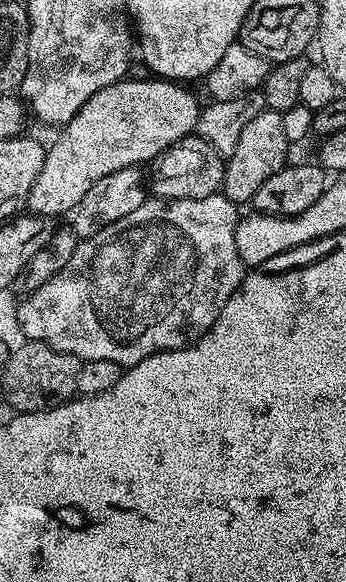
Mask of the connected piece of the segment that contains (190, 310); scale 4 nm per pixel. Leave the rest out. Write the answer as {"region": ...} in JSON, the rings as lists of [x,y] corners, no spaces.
{"region":[[[220,192],[206,196],[202,200],[174,200],[173,198],[146,200],[138,208],[134,208],[130,216],[122,216],[122,220],[102,228],[94,236],[80,239],[79,244],[74,248],[74,256],[70,256],[66,268],[62,268],[58,276],[46,280],[42,288],[38,288],[21,301],[24,303],[16,310],[16,322],[20,325],[21,332],[25,334],[23,337],[30,342],[45,342],[50,348],[72,354],[85,362],[114,360],[114,364],[118,364],[121,368],[138,364],[152,354],[162,353],[163,350],[180,350],[183,346],[195,342],[216,323],[226,300],[234,296],[246,273],[245,264],[238,256],[238,244],[234,244],[234,232],[238,221],[236,210],[238,210],[237,203],[225,198]]]}

